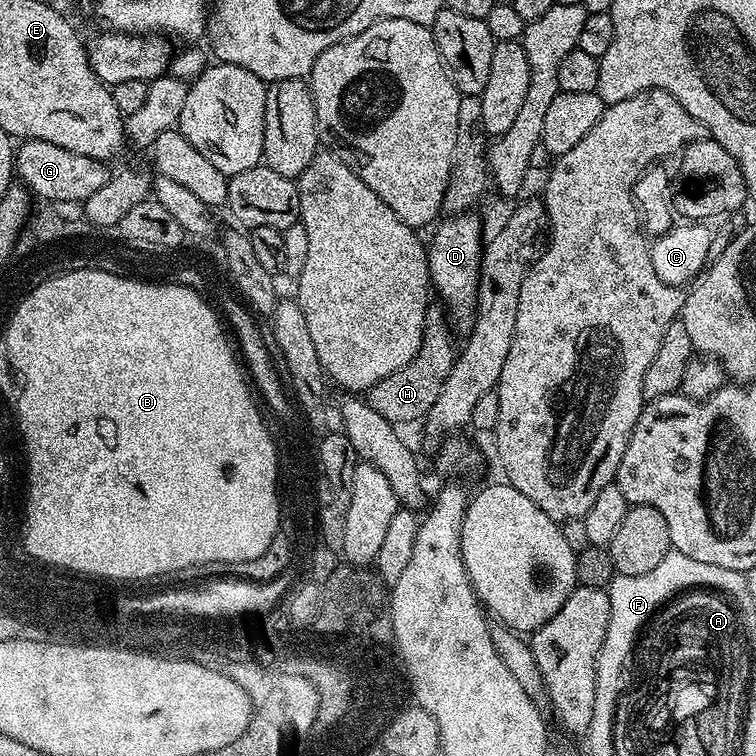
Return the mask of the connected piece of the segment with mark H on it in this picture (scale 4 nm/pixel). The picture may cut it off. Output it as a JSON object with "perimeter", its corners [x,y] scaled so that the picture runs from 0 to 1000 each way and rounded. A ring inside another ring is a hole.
{"perimeter":[[[582,405],[567,406],[561,427],[558,458],[550,472],[537,479],[532,489],[521,489],[521,495],[505,500],[505,505],[496,508],[484,520],[485,534],[522,563],[545,561],[549,556],[550,560],[560,557],[569,537],[579,532],[585,521],[585,511],[590,500],[595,500],[595,489],[603,483],[606,460],[604,456],[603,460],[598,456],[601,439],[590,422],[589,409]]]}

